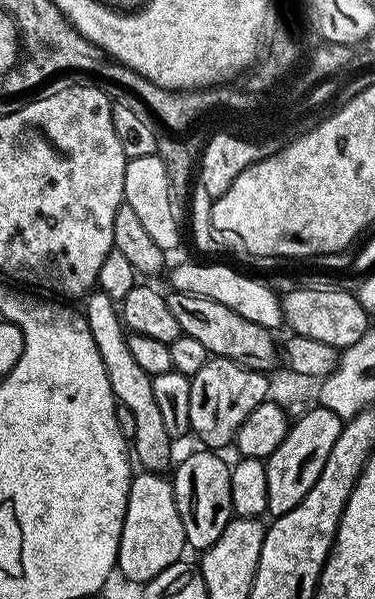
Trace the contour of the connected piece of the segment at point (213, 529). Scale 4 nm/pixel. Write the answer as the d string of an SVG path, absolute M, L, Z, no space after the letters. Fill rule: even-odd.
M197 448L182 463L172 470L176 508L180 512L180 520L184 524L187 547L192 551L207 550L216 540L220 540L220 532L235 517L232 508L232 480L230 479L229 461L225 462L221 453L209 448Z

